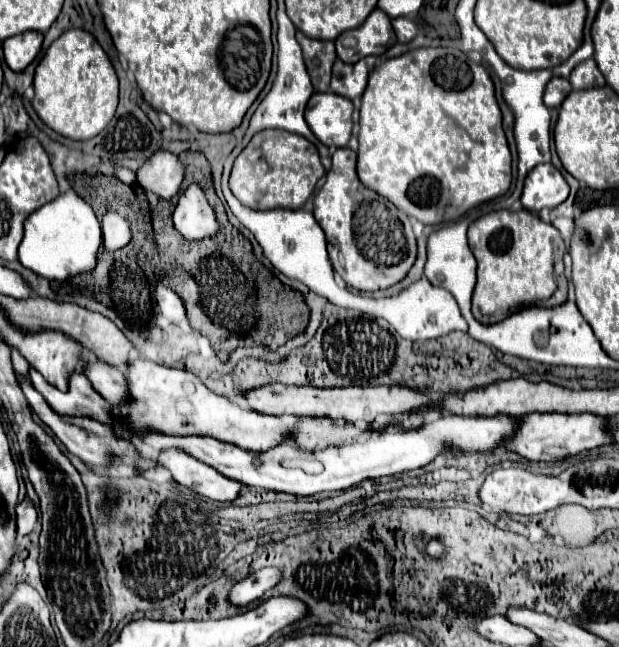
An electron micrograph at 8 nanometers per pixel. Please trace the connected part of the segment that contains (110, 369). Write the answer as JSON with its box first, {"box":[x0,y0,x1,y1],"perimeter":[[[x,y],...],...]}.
{"box":[83,359,127,405],"perimeter":[[[87,359],[87,369],[83,369],[83,373],[107,403],[119,405],[127,401],[127,381],[117,367],[99,359]]]}

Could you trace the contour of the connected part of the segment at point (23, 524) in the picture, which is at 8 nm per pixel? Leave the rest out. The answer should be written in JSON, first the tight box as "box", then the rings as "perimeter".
{"box":[15,499,37,537],"perimeter":[[[29,499],[21,501],[15,511],[17,511],[17,533],[19,537],[25,537],[27,533],[33,531],[33,525],[37,521],[37,511]]]}

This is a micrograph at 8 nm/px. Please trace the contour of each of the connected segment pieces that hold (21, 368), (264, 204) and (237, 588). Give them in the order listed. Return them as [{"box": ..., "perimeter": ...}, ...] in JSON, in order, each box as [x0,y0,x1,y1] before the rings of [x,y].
[{"box":[11,349,29,377],"perimeter":[[[13,349],[11,353],[13,353],[11,357],[13,357],[13,369],[15,369],[15,373],[21,373],[21,375],[29,377],[29,365],[27,365],[27,361],[19,355],[17,349]]]},{"box":[229,129,325,209],"perimeter":[[[265,129],[257,133],[237,157],[229,185],[233,195],[251,209],[301,209],[323,175],[325,167],[321,165],[319,151],[311,141],[284,130]]]},{"box":[231,567,281,605],"perimeter":[[[263,567],[255,573],[251,573],[247,579],[235,583],[231,587],[231,603],[233,605],[247,605],[251,601],[257,601],[263,597],[263,593],[271,587],[275,587],[281,581],[281,569],[279,567]]]}]

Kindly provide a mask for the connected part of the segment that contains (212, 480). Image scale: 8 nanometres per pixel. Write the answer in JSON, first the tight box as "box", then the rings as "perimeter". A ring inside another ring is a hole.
{"box":[157,449,241,501],"perimeter":[[[183,449],[163,451],[157,457],[157,465],[169,469],[179,485],[215,501],[233,501],[241,491],[237,481],[223,477],[211,465],[205,465],[189,453],[183,453]]]}

